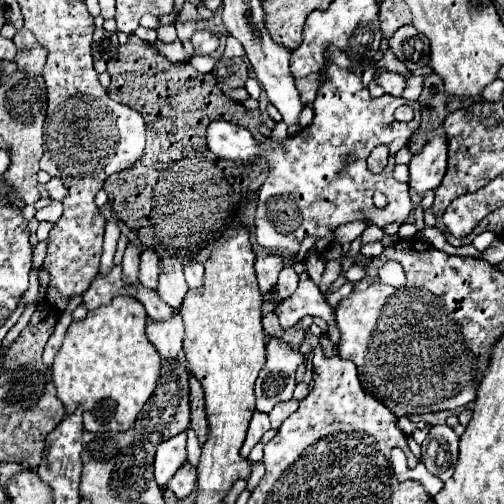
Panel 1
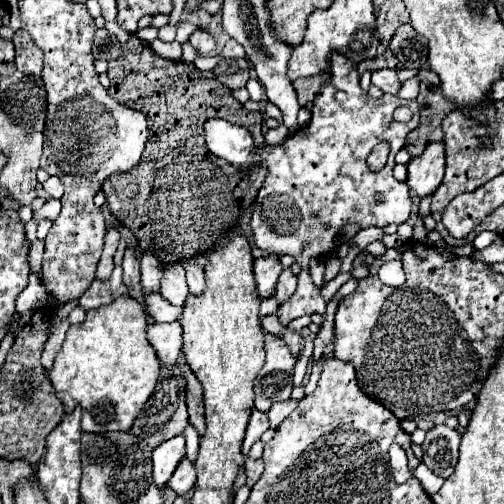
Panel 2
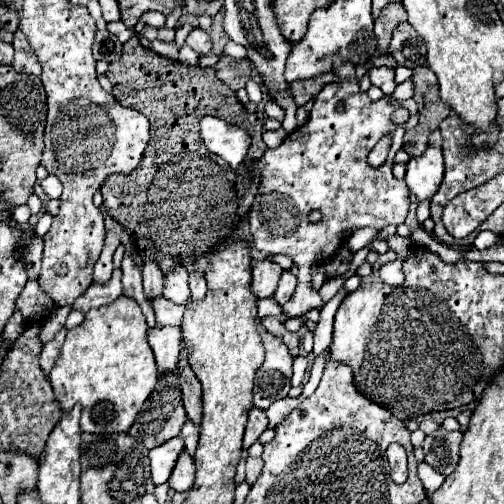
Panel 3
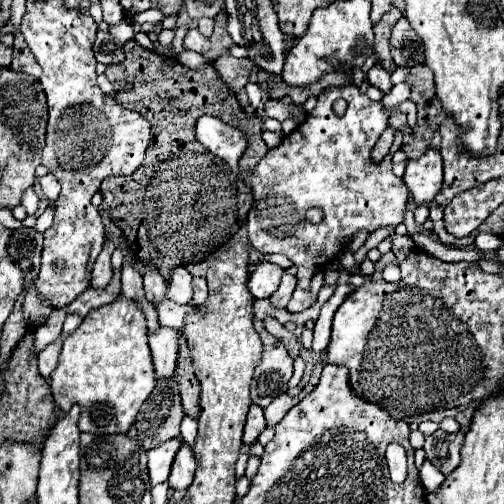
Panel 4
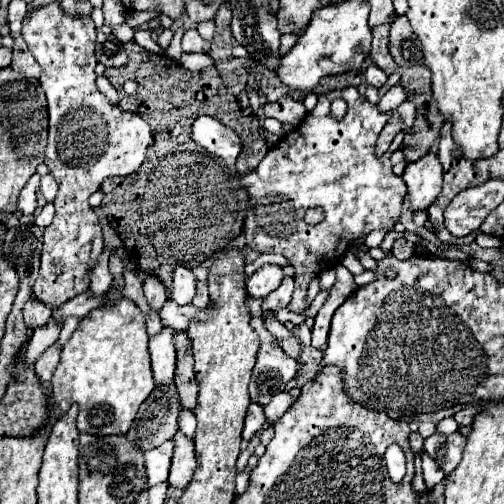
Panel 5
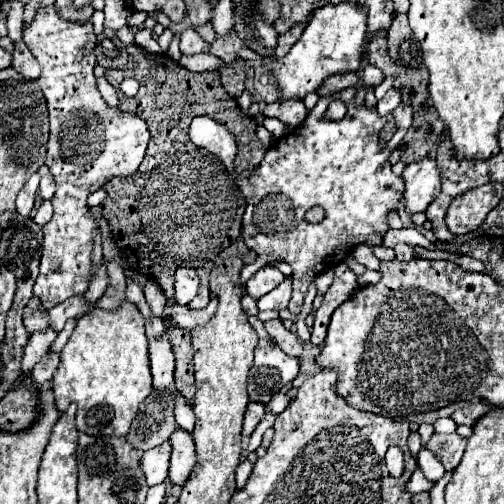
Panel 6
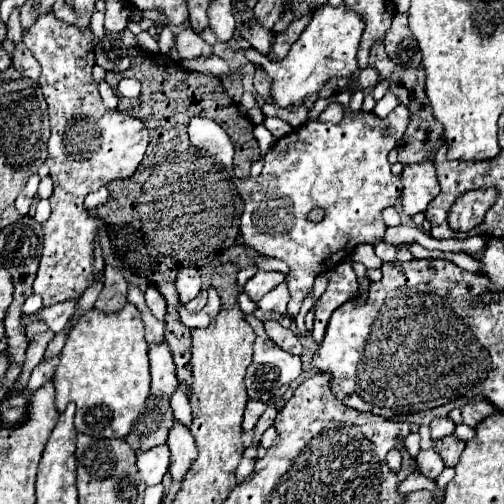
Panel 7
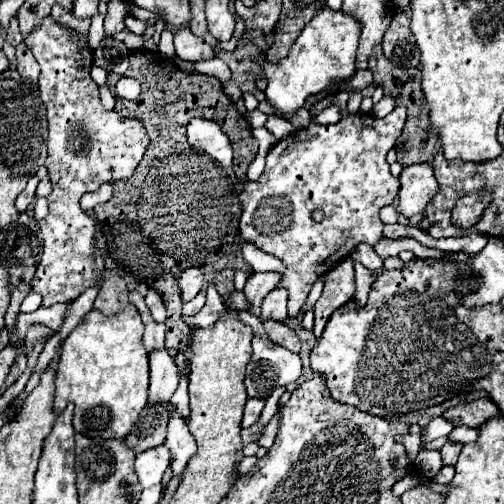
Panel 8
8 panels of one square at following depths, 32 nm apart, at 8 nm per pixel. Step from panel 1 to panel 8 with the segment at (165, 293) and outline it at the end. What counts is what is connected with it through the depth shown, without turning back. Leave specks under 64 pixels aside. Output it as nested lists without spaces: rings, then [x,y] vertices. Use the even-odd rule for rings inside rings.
[[[186,268],[178,278],[178,288],[182,294],[182,300],[192,300],[202,290],[202,270],[200,268]]]

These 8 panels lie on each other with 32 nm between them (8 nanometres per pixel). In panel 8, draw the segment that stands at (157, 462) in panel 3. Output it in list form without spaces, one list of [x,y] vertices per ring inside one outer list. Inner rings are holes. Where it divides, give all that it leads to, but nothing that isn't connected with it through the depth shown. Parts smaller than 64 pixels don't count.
[[[156,446],[146,452],[140,452],[136,456],[136,464],[134,464],[140,486],[148,488],[148,486],[160,484],[168,466],[170,466],[170,454],[168,454],[166,446]]]

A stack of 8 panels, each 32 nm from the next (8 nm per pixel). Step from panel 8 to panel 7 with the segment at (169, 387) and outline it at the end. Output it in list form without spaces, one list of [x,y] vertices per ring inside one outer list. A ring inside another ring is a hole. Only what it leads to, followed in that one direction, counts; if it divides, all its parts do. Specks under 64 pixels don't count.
[[[166,342],[150,346],[150,374],[152,374],[152,394],[154,396],[172,396],[176,382],[176,368],[172,352]]]

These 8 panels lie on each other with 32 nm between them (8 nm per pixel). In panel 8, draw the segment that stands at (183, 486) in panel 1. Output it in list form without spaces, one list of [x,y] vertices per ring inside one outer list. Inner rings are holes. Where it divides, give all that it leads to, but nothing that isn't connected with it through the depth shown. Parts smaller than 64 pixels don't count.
[[[170,410],[170,422],[168,422],[168,438],[164,446],[170,450],[172,462],[172,474],[180,478],[188,466],[188,460],[196,454],[196,442],[194,436],[188,430],[188,422],[176,414],[176,410]]]

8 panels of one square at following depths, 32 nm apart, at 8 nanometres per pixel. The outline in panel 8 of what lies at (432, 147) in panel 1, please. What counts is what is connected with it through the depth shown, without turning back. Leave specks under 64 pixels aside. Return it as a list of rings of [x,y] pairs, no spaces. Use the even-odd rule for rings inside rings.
[[[412,164],[404,166],[400,174],[400,214],[410,218],[424,212],[426,204],[438,194],[438,182],[430,164]]]

